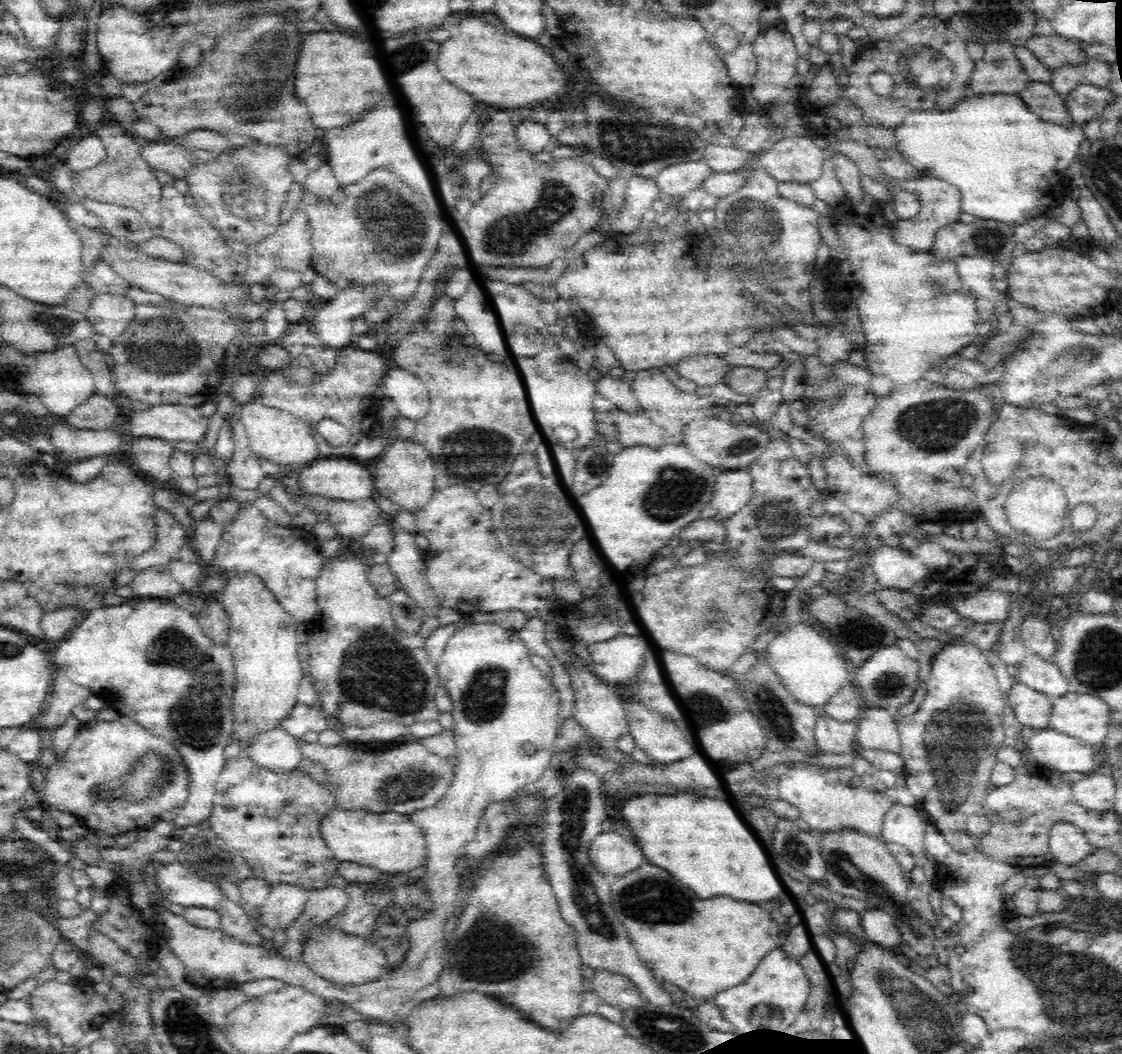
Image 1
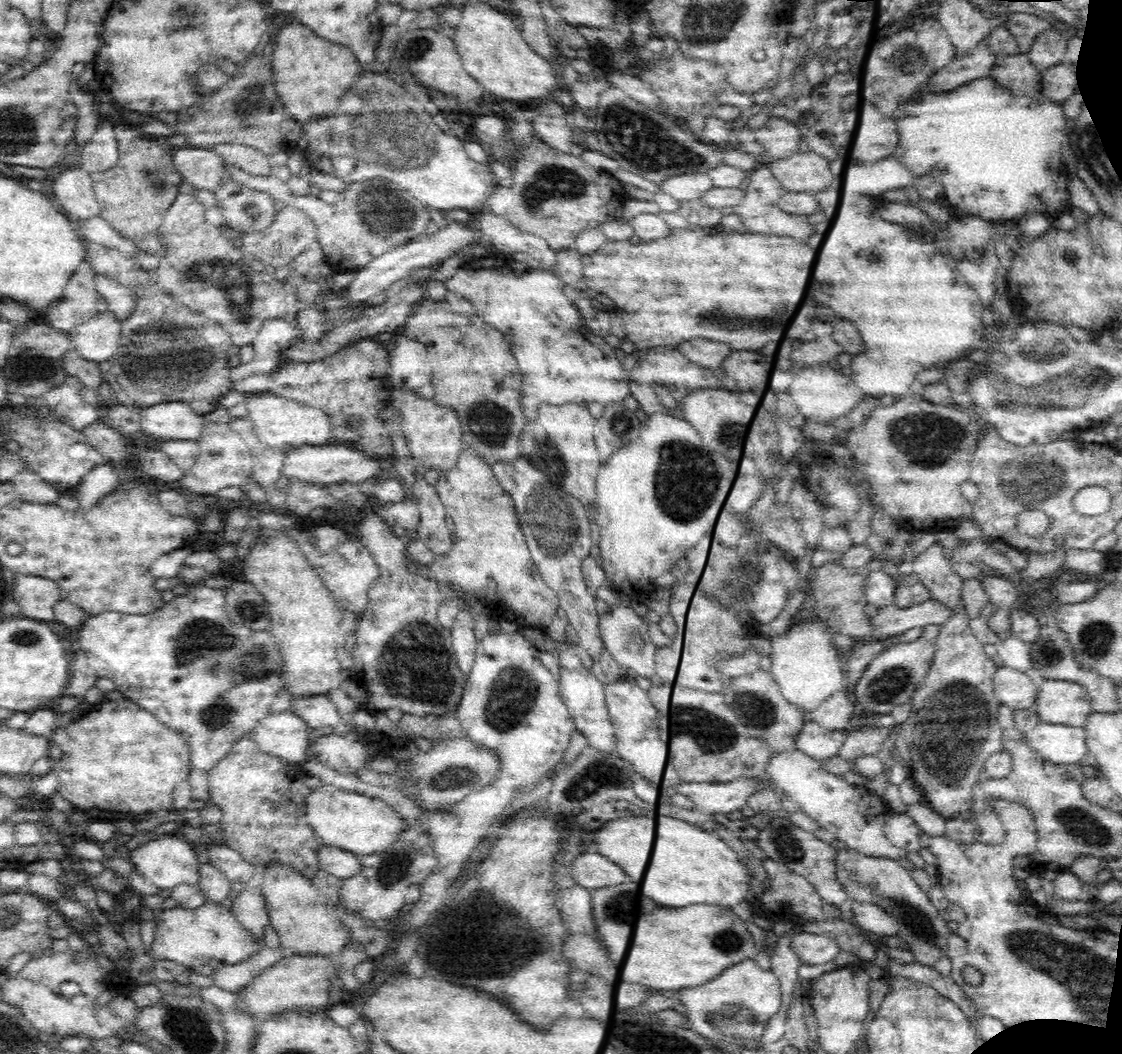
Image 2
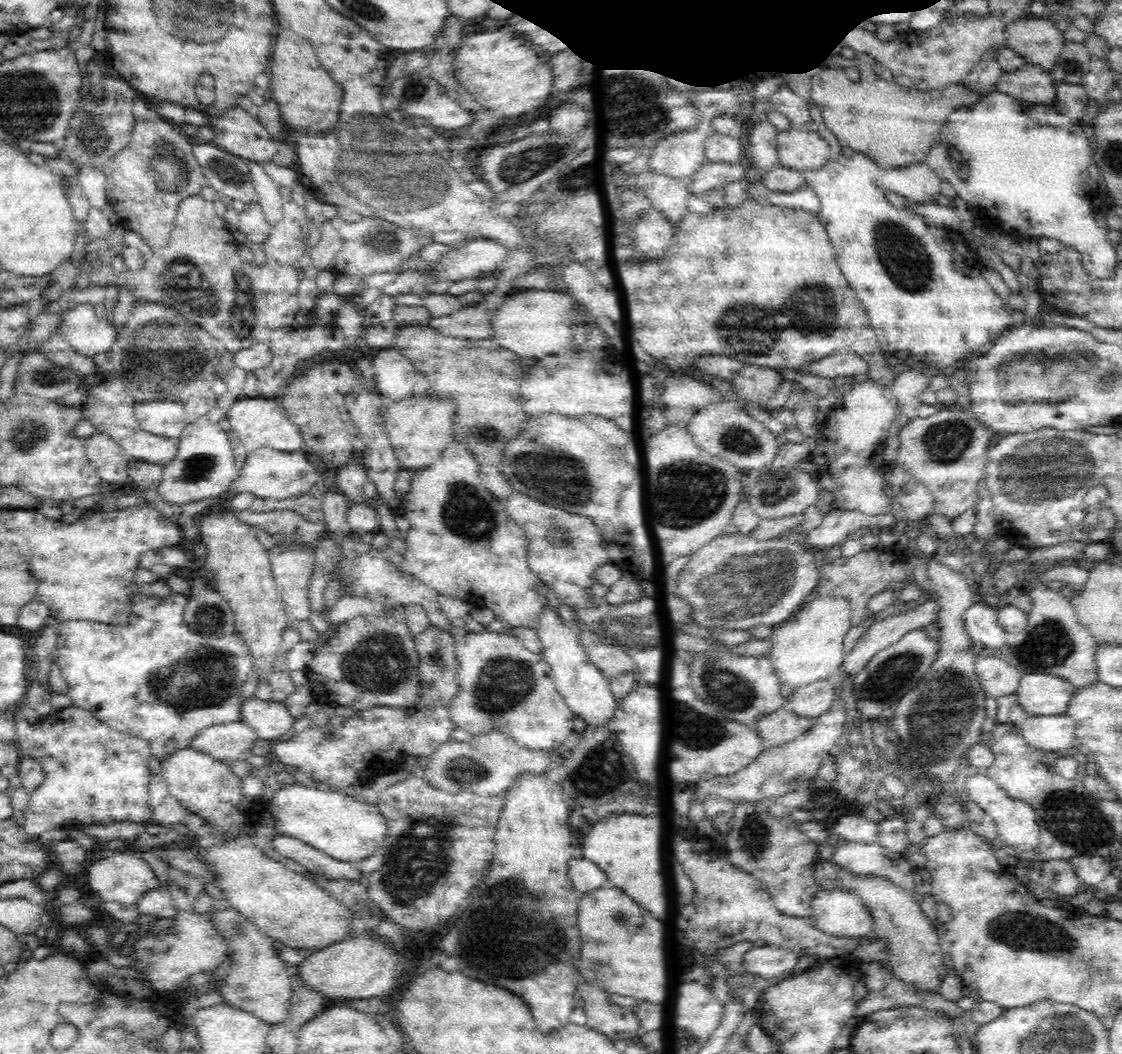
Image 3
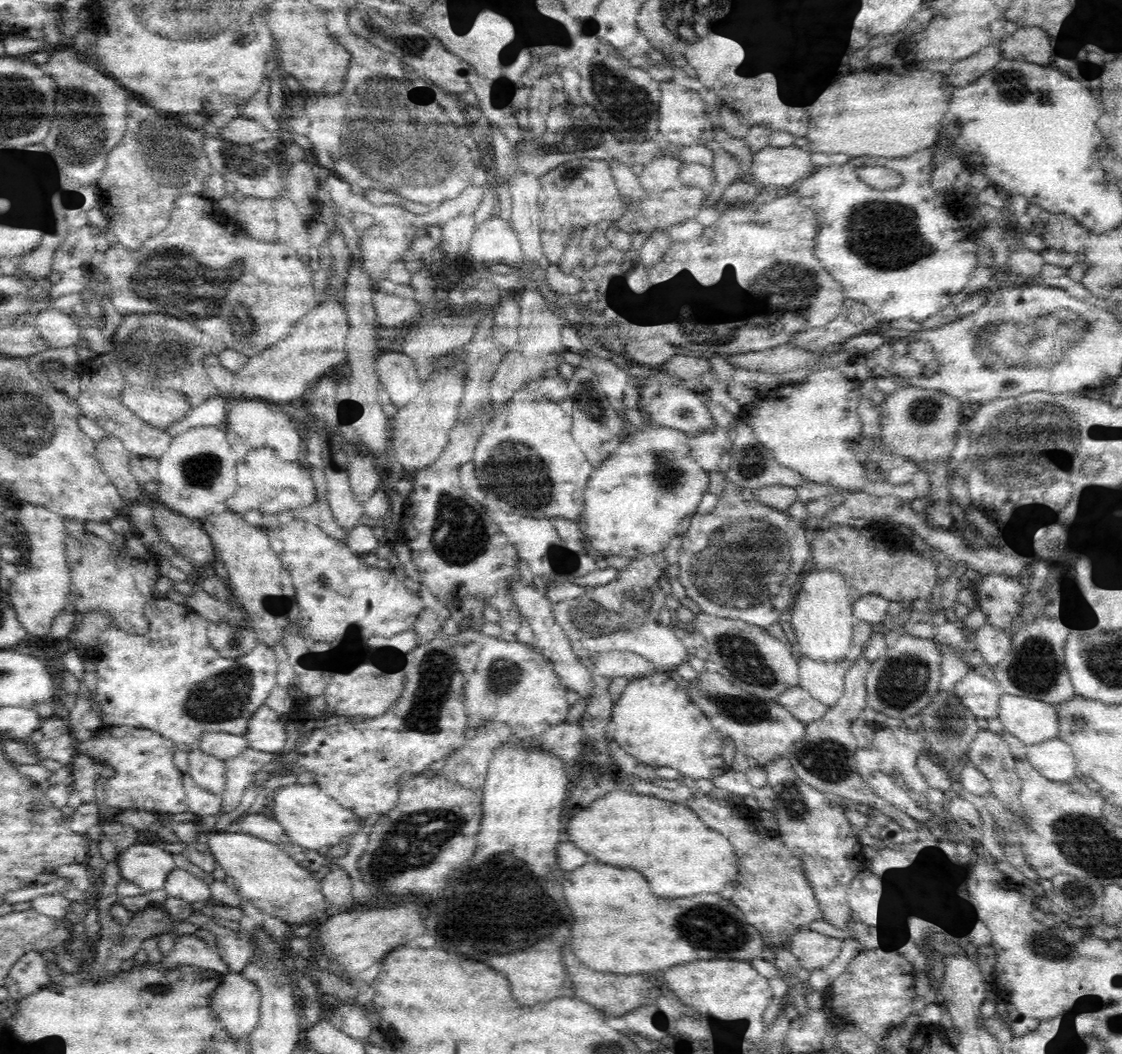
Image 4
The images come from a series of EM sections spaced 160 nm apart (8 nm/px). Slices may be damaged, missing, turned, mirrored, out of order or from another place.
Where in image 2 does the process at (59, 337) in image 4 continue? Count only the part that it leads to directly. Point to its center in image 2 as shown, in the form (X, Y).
(96, 341)

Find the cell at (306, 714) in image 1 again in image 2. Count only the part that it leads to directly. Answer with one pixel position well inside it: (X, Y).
(316, 711)

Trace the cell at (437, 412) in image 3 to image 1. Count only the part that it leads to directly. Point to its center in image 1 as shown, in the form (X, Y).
(405, 475)

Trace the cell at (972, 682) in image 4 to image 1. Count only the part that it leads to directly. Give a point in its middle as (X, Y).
(1033, 708)

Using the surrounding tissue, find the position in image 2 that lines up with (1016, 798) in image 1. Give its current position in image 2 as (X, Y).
(1018, 792)

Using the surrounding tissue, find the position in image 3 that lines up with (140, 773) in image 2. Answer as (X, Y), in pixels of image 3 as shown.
(105, 787)

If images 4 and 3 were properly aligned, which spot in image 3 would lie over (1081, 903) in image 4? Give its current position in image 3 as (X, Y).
(1057, 882)

